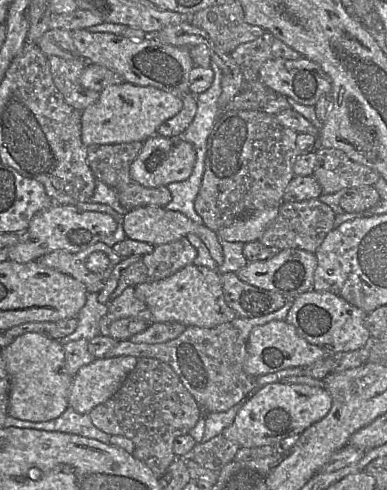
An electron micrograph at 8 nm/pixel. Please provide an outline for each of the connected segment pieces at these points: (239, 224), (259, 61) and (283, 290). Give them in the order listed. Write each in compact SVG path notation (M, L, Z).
M279 206L255 211L249 217L240 218L228 227L217 231L221 239L229 242L248 243L260 239L264 231L275 220Z
M265 32L257 39L239 45L230 54L240 68L250 68L256 72L259 72L261 66L268 60L277 58L298 60L303 57L271 32Z
M282 249L270 259L249 262L237 272L237 275L244 282L279 293L287 300L293 301L297 296L313 289L317 265L318 261L314 253L302 249Z

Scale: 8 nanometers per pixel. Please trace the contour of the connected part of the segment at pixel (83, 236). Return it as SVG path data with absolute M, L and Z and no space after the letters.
M54 204L37 213L22 233L22 241L9 252L9 260L17 263L38 261L54 251L77 253L100 241L101 237L110 236L117 230L118 223L107 213L82 211L76 206Z

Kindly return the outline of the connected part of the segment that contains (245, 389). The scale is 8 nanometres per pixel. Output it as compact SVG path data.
M231 322L213 328L188 326L179 337L160 344L120 340L110 351L110 357L125 355L156 358L170 365L202 408L203 415L225 412L244 402L257 389L257 377L244 371L247 341Z

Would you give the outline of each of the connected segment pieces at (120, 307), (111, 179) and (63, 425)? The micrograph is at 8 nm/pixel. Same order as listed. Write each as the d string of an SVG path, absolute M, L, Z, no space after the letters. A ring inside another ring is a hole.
M132 286L127 287L119 297L111 299L108 303L108 312L100 321L101 335L107 335L107 329L112 322L125 318L152 322L150 309L135 296L135 287Z
M134 141L120 144L95 144L87 148L88 165L95 178L114 189L121 206L128 211L144 206L165 207L172 200L172 194L167 186L148 188L131 178L131 164L141 152L143 145L142 141Z
M68 407L56 419L47 422L23 421L8 415L3 428L7 427L35 429L47 432L62 432L98 440L104 444L109 444L111 437L94 426L89 414L77 413L71 407Z

